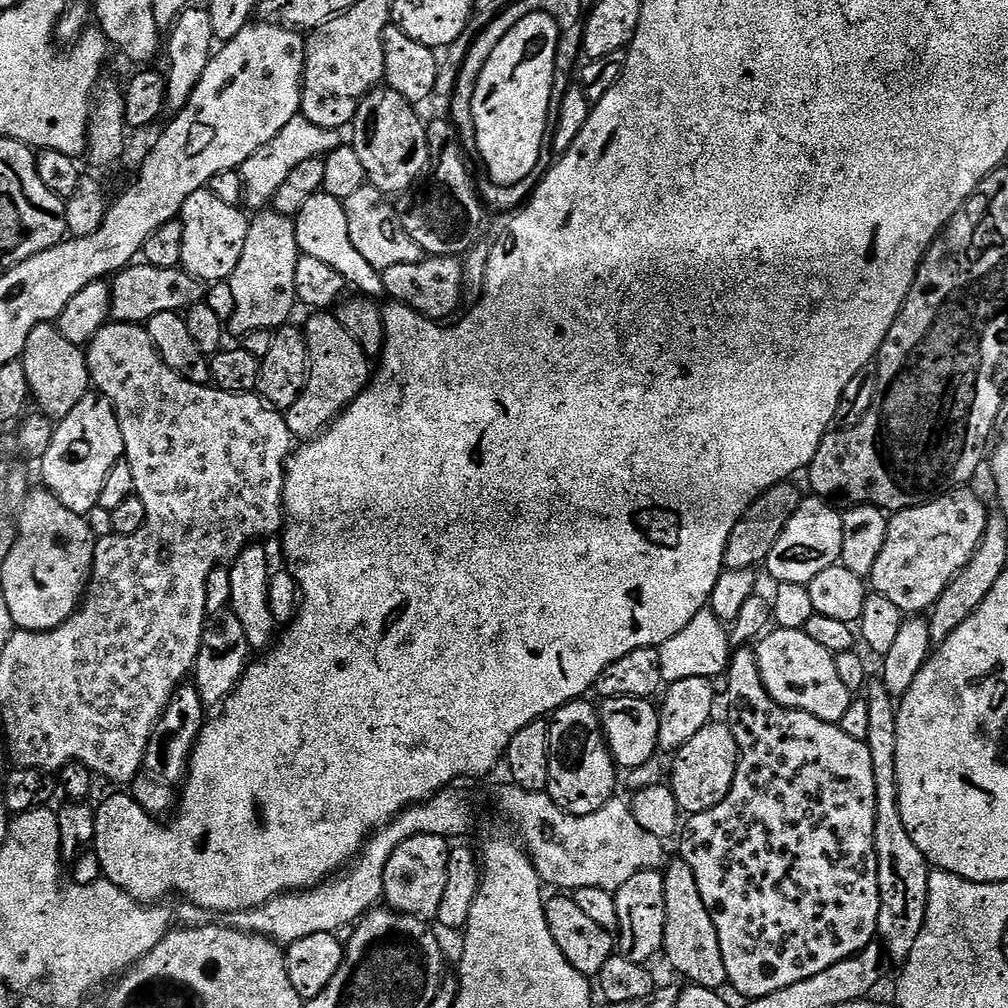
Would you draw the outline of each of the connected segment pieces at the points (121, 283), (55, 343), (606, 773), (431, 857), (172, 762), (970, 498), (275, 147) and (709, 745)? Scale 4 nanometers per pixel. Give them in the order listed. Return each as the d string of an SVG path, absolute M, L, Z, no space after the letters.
M133 262L115 273L111 319L117 324L144 326L154 314L183 313L190 305L201 303L205 296L205 285L197 276L185 272L183 267L155 268L143 262Z
M55 323L39 324L30 330L22 363L35 407L53 422L64 420L66 414L70 414L70 410L74 410L74 406L78 406L78 402L82 402L82 398L90 391L87 355L82 351L81 345L66 342Z
M584 698L571 700L552 713L548 720L550 782L547 794L561 810L575 816L594 814L617 791L618 769L608 749L597 705L586 701Z
M418 834L414 838L406 838L394 854L390 854L390 862L386 862L382 887L384 889L383 903L394 912L419 916L421 918L435 917L438 906L442 906L442 894L446 894L446 866L450 862L450 844L443 836L434 834Z
M195 683L181 684L170 698L170 702L166 706L162 718L157 722L150 742L146 746L143 767L146 775L163 784L183 785L184 781L188 779L188 763L192 761L192 751L205 723L206 709Z
M967 487L958 488L955 492L948 492L936 500L891 513L886 542L882 542L882 554L878 554L878 562L874 562L874 570L870 577L872 592L882 594L882 598L892 602L905 614L924 614L936 605L948 583L972 561L972 555L978 550L982 534L988 525L989 509L984 509L983 502L968 491L972 490Z
M297 114L293 120L286 122L286 126L282 126L282 130L269 144L250 154L250 158L246 158L244 165L238 169L243 184L243 203L249 204L252 210L267 209L271 205L272 195L278 186L282 186L282 182L286 182L286 174L290 174L294 166L306 162L306 158L323 158L341 147L342 140L336 136L339 135L333 129L314 126L314 122Z
M713 722L698 730L698 734L694 734L694 738L686 742L686 746L679 748L673 760L676 761L670 764L670 787L674 798L678 802L681 813L695 814L718 806L718 802L726 798L734 782L740 751L727 723Z

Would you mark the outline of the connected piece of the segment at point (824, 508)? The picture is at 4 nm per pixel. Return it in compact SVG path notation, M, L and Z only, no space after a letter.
M820 498L801 499L798 510L786 522L786 530L774 542L774 550L770 550L766 561L766 569L773 576L773 581L785 584L809 584L822 570L840 563L842 554L842 522L843 515L831 508L831 503Z

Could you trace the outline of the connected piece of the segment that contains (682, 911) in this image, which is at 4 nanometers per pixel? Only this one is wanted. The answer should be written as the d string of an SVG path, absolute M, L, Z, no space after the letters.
M673 858L667 861L663 873L666 886L663 959L668 959L669 966L678 975L685 976L688 984L697 984L700 988L723 989L728 984L726 962L722 962L722 946L718 946L718 930L714 930L714 922L710 918L710 910L706 910L706 902L702 902L694 870L690 870L690 866L686 866L684 860Z

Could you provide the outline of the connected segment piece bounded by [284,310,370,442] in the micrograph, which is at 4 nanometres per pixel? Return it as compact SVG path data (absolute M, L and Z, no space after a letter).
M320 310L309 316L312 317L302 324L308 347L308 383L305 384L298 402L294 402L294 406L284 412L284 421L286 426L290 426L290 434L300 442L316 439L341 412L352 405L354 398L358 398L358 394L362 394L370 383L370 357L362 350L362 346L358 346L358 342L354 342L354 338L350 338L348 331L342 327L342 322L338 322L338 318L328 310Z

